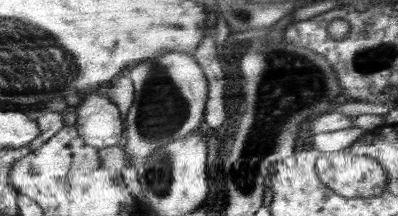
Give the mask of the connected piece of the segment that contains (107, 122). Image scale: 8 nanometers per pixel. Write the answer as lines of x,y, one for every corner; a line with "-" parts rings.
98,92
89,93
78,100
74,106
76,112
75,127
79,136
88,145
96,148
121,146
125,140
125,123
119,108

